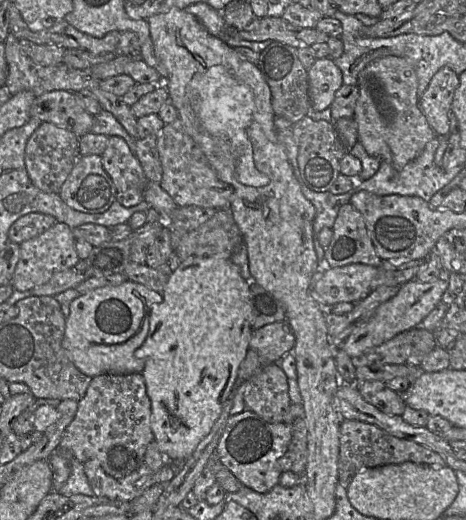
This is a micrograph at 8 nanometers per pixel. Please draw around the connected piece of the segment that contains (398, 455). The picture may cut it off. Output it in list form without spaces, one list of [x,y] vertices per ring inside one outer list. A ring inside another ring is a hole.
[[[342,420],[340,423],[340,450],[338,460],[338,483],[347,489],[354,476],[367,468],[388,464],[413,462],[429,466],[447,465],[436,452],[412,440],[398,438],[385,430],[358,420]]]

